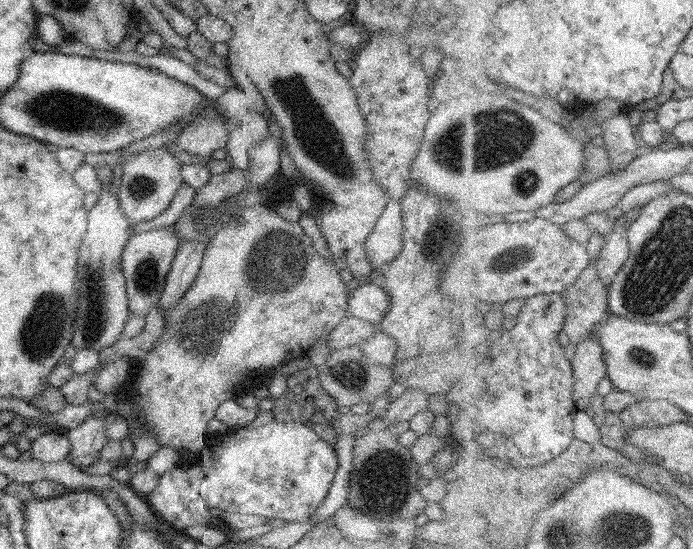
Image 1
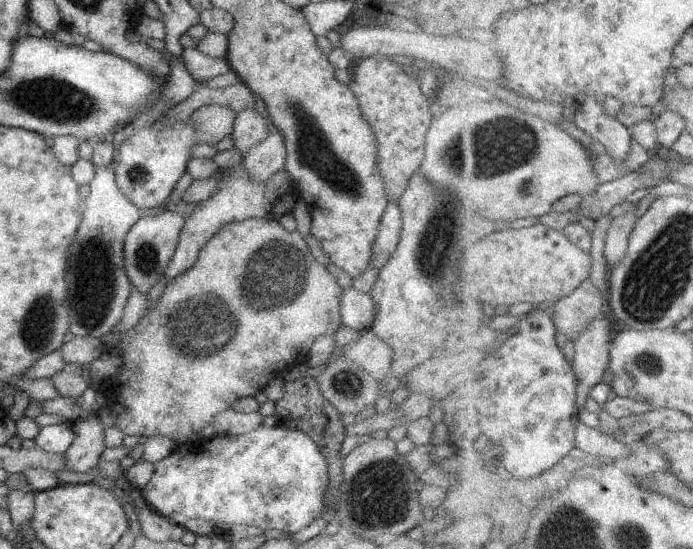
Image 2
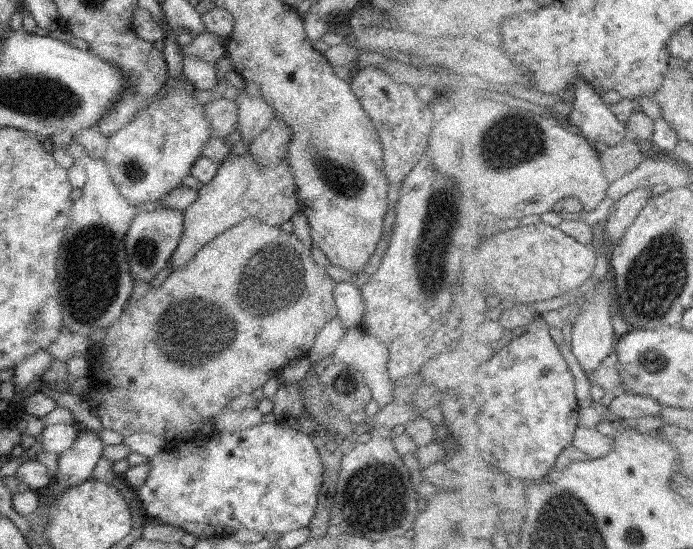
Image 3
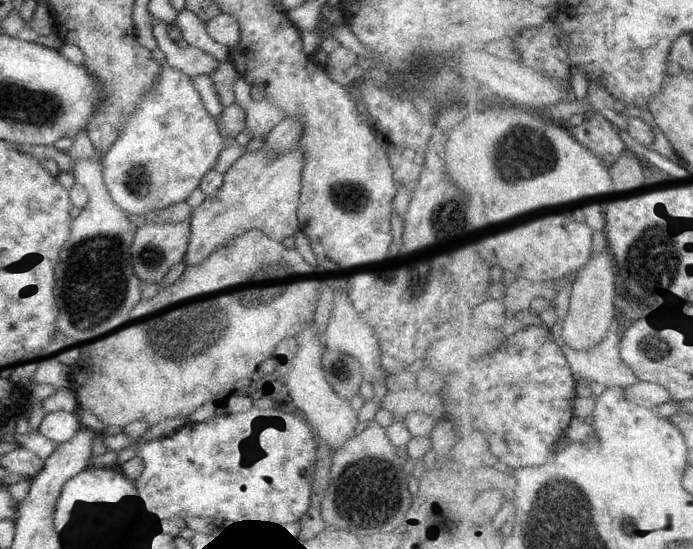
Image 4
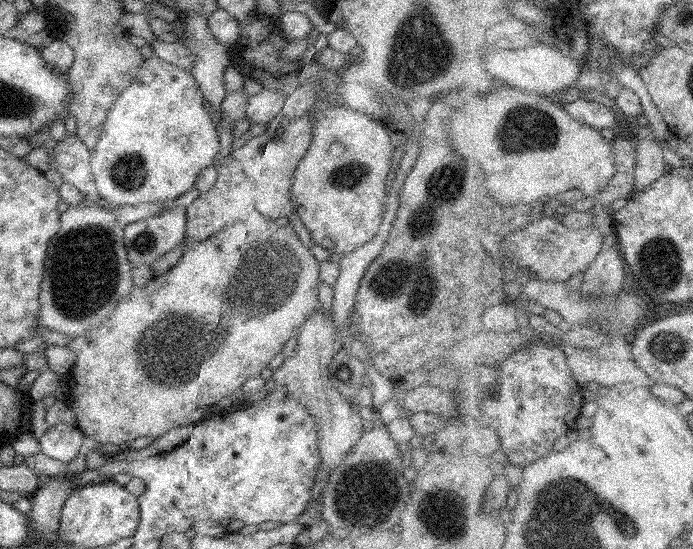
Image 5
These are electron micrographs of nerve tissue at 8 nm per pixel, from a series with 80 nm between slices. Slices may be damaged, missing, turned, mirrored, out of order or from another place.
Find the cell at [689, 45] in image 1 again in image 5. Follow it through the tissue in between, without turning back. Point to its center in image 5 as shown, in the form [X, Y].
[687, 24]

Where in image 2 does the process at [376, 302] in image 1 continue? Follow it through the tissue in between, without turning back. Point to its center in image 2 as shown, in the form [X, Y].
[357, 311]

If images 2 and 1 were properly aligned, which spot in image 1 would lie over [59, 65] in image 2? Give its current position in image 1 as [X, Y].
[58, 74]

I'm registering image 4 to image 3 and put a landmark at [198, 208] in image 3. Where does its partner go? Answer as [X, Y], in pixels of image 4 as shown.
[202, 221]

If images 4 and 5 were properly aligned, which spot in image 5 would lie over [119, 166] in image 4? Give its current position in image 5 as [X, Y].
[112, 159]

